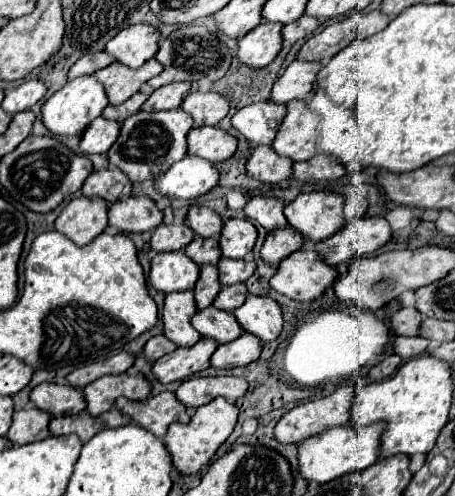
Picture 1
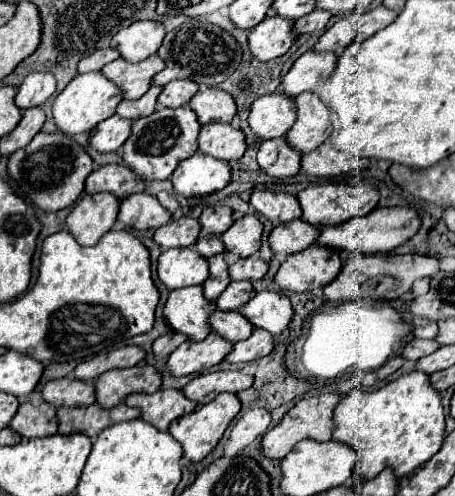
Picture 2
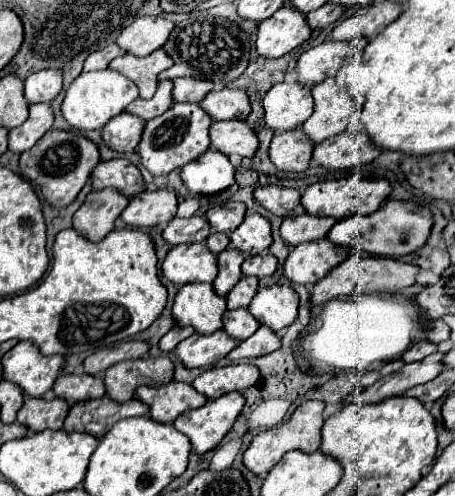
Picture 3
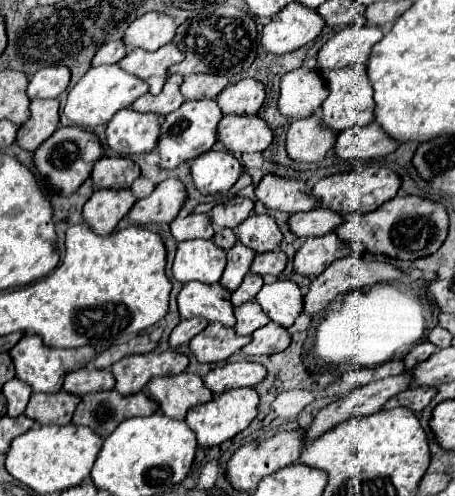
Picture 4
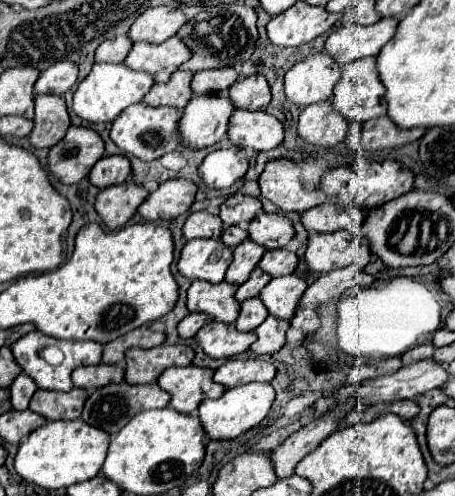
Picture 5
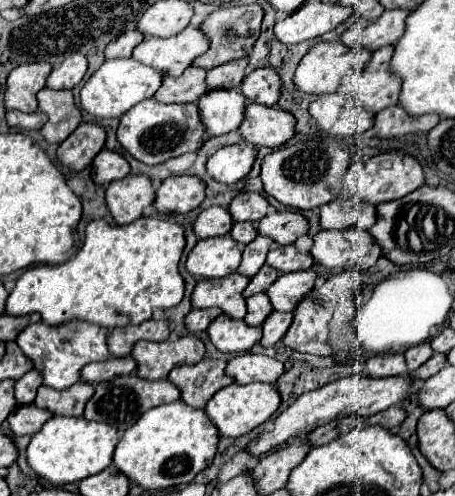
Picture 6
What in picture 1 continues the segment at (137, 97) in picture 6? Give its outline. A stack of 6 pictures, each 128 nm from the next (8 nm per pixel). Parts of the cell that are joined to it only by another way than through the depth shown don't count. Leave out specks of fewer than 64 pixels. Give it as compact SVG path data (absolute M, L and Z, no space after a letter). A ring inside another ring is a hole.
M80 76L72 82L68 82L64 88L60 88L56 94L52 94L42 104L42 124L50 130L54 136L74 136L82 134L86 126L102 114L102 110L108 106L106 90L94 76Z

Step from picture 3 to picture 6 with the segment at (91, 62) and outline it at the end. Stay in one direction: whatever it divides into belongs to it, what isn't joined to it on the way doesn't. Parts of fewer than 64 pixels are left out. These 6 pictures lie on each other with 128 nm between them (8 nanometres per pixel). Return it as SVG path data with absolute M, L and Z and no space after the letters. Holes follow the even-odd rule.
M128 30L104 48L104 56L106 58L130 58L134 46L138 46L142 40L144 36L138 30Z

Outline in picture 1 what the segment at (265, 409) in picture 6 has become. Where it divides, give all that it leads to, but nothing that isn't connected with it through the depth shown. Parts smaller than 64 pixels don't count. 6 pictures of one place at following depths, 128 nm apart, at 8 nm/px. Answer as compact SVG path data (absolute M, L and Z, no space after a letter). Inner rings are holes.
M214 398L212 402L196 408L190 422L186 422L186 424L174 422L164 436L164 446L172 456L174 470L178 470L180 474L198 474L200 468L214 458L216 450L232 434L236 418L238 418L238 408L234 404L230 404L224 398Z

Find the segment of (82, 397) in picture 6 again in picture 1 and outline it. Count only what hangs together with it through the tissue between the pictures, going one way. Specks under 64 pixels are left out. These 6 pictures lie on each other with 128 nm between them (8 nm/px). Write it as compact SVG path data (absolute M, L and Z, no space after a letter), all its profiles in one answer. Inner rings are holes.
M38 408L18 410L14 412L14 420L6 438L18 446L44 440L50 436L48 422L50 422L50 416Z

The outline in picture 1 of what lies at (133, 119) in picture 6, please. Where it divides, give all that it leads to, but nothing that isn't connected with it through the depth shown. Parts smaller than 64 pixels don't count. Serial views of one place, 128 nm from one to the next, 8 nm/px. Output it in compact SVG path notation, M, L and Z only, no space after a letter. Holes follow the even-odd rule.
M96 118L82 134L78 148L82 154L106 154L108 148L116 142L118 132L120 132L118 122L106 120L106 118Z

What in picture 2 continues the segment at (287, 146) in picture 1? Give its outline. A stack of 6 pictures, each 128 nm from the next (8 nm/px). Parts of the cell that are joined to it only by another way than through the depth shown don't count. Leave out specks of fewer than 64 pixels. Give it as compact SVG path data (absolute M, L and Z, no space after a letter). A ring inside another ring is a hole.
M304 92L296 96L294 102L298 108L298 116L284 140L300 154L308 154L330 136L330 112L328 108L324 108L324 104L314 92Z

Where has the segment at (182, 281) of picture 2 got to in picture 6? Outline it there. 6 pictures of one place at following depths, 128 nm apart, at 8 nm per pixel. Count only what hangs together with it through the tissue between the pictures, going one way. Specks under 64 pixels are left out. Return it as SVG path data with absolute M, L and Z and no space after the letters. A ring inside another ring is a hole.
M230 236L196 242L186 260L186 270L196 278L222 278L234 272L242 258L242 246Z

